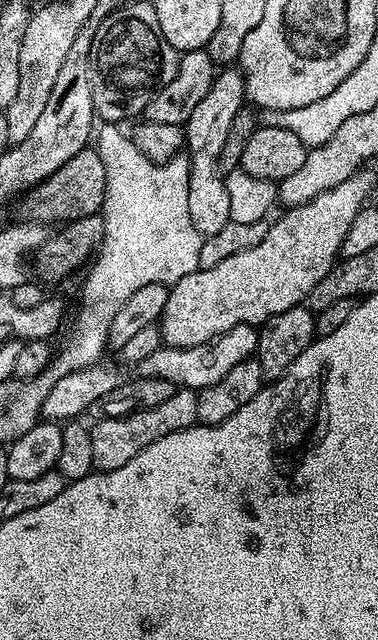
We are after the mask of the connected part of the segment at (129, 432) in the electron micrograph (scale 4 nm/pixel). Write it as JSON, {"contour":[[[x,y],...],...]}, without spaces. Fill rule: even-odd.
{"contour":[[[177,388],[166,402],[154,406],[150,410],[131,412],[128,416],[109,416],[106,420],[96,420],[91,425],[90,443],[94,454],[94,469],[101,472],[118,470],[118,466],[126,466],[134,454],[142,454],[150,442],[158,442],[158,438],[166,438],[166,434],[181,432],[193,427],[198,421],[198,395],[191,388]]]}

